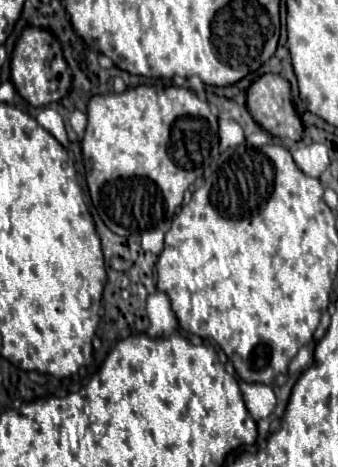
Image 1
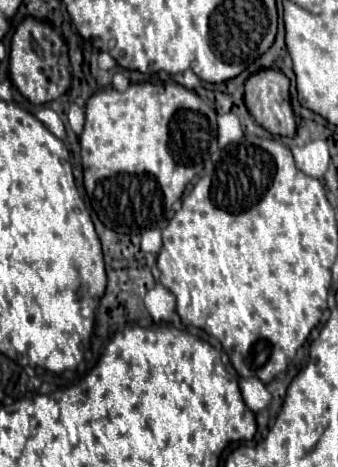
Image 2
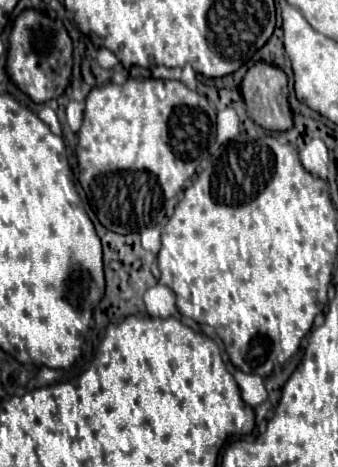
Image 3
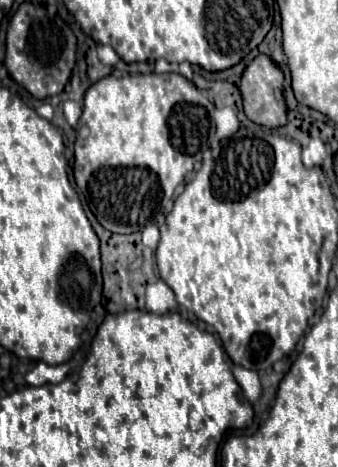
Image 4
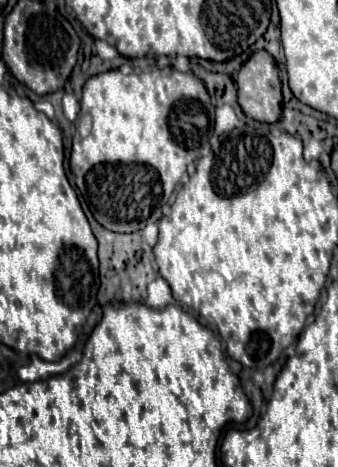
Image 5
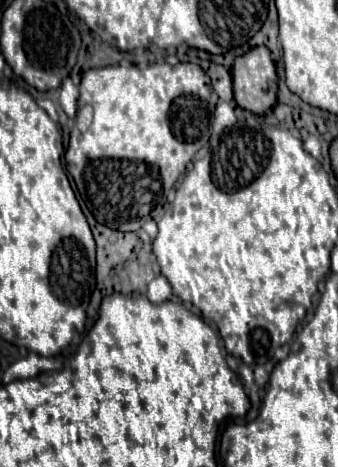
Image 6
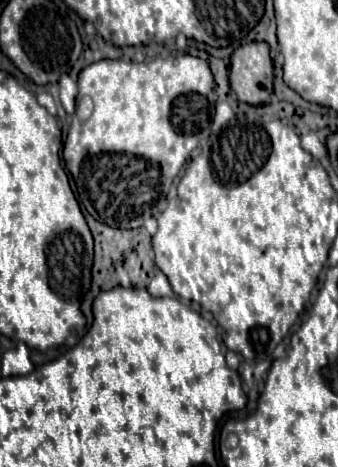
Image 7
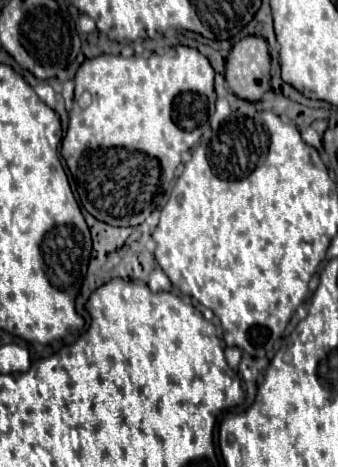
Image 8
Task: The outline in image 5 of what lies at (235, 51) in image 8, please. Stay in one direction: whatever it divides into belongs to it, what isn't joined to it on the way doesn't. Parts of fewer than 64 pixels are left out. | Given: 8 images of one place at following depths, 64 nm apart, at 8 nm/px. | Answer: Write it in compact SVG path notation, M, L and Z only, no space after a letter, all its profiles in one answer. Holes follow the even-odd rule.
M260 50L240 68L238 102L242 112L258 122L274 124L282 120L282 84L274 58Z

